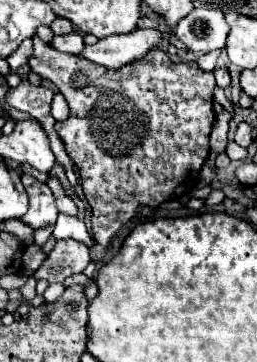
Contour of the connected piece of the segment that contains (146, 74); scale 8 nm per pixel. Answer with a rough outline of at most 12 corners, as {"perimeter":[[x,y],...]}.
{"perimeter":[[37,34],[27,66],[91,206],[91,262],[195,188],[215,76],[151,50],[121,70]]}

